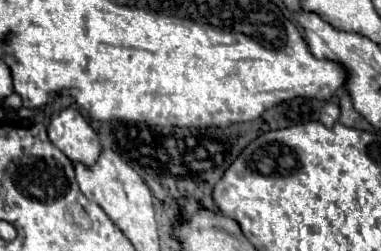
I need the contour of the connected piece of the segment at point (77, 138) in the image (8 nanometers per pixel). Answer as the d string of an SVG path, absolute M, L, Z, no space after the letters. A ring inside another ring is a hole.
M66 108L50 120L48 138L72 162L82 162L86 166L92 166L102 150L98 134L76 108Z

